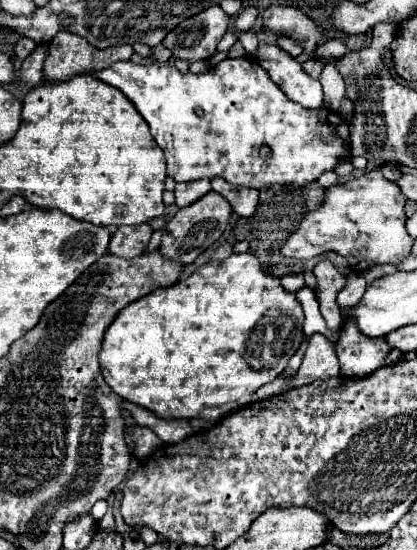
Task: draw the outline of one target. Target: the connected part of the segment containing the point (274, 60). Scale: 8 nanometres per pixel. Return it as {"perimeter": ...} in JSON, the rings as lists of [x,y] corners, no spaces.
{"perimeter":[[[260,44],[256,58],[290,100],[302,104],[308,110],[324,106],[324,92],[320,82],[306,76],[296,58],[288,56],[282,48]]]}

